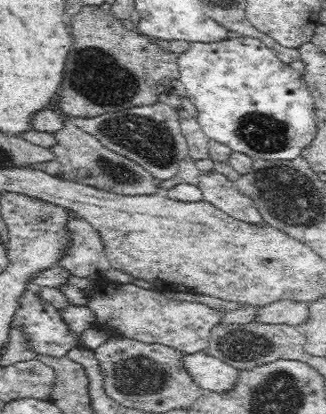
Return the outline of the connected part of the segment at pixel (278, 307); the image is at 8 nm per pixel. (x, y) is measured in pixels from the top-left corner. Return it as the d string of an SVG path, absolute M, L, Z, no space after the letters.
M279 300L256 310L257 322L269 324L302 325L310 316L310 304L306 301Z

